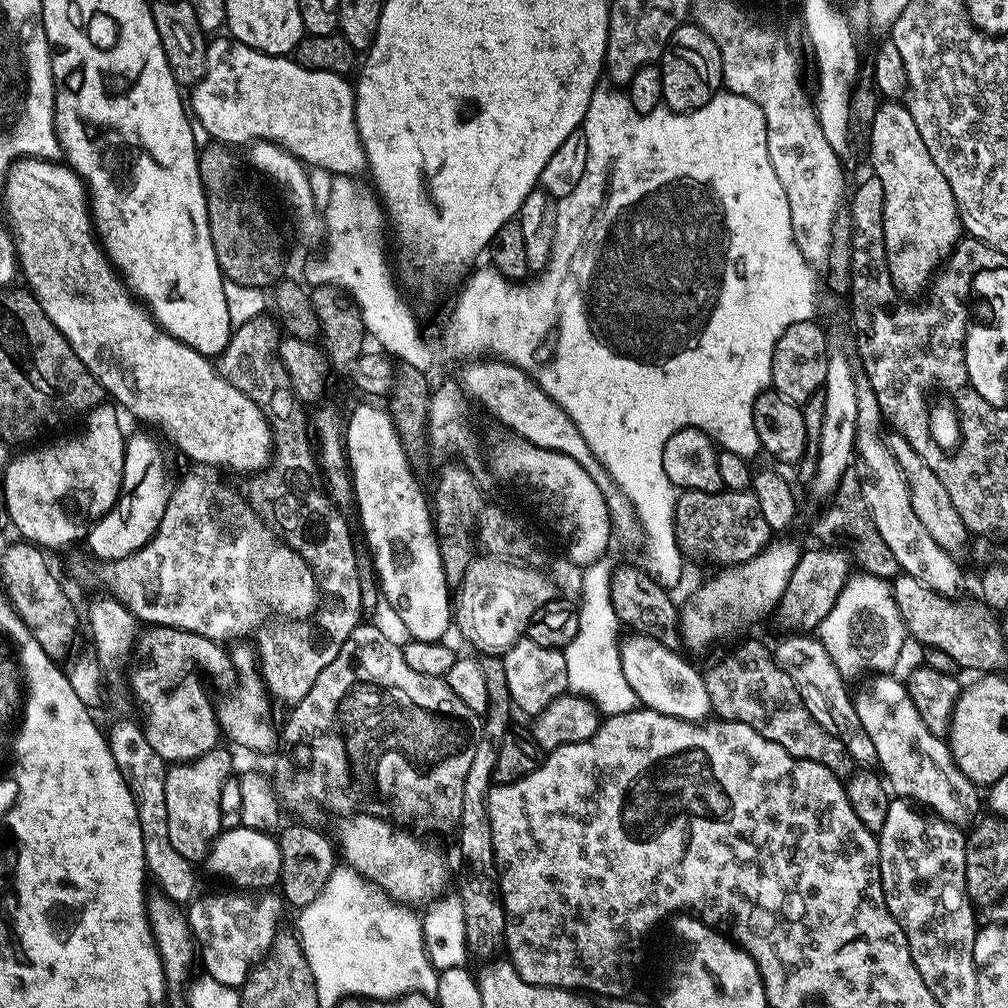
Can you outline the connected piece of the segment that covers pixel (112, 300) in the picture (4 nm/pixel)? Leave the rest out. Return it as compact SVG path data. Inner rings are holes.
M26 156L9 166L2 184L4 212L16 239L16 250L20 254L18 268L22 276L24 272L23 283L38 306L46 310L46 318L50 318L66 342L70 342L74 354L82 358L86 370L94 374L105 393L125 413L133 412L140 420L150 419L164 424L175 440L202 463L199 465L215 466L220 470L248 470L250 474L268 467L274 445L272 428L263 407L220 375L217 365L209 357L195 352L164 331L153 320L147 307L133 295L120 273L112 267L96 235L90 201L80 175L67 163Z

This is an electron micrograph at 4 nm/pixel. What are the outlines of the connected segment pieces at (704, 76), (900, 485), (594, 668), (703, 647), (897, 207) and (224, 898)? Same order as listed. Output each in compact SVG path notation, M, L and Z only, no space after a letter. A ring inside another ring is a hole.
M685 22L671 35L660 59L663 105L672 112L701 108L721 89L723 70L717 43L694 22Z
M857 375L858 390L858 426L856 427L855 459L860 468L860 492L864 495L863 507L871 516L882 542L890 546L890 554L898 558L898 566L905 576L918 578L935 592L955 597L956 592L964 584L964 572L960 569L961 561L950 555L934 538L930 538L926 526L914 515L914 506L910 502L910 486L906 482L906 474L902 474L902 466L898 466L898 458L890 450L886 439L886 423L880 412L878 398L872 389L868 377Z
M606 558L599 560L583 571L582 602L578 604L578 634L574 634L574 642L563 649L568 692L591 700L605 717L630 712L638 704L634 690L630 690L630 682L626 682L626 674L622 674L622 636L618 634L622 624L611 603L610 580L613 567L609 562Z
M776 538L754 558L741 564L724 566L717 576L712 576L679 609L678 635L692 652L704 652L719 640L728 640L743 628L759 622L763 616L771 617L776 611L786 582L794 574L794 566L800 561L801 545L788 538Z
M907 103L882 104L884 105L872 116L872 129L868 132L868 156L872 159L871 171L882 180L886 262L897 290L905 297L916 298L914 296L931 282L936 267L938 272L961 240L960 211L950 190L950 182L946 182L946 174L942 174L942 170L938 170L938 165L934 163L934 158L930 158L930 150L926 150L926 142L922 142L922 134L918 134L918 125L915 124Z
M229 890L230 892L216 892L213 896L204 896L201 895L199 898L193 899L191 903L187 905L186 911L191 919L192 927L194 929L194 934L198 939L198 950L202 955L202 964L204 960L203 971L207 975L214 977L218 982L222 982L226 986L231 988L239 989L243 985L244 980L257 964L263 960L264 955L271 948L274 938L276 937L277 932L281 931L282 924L280 924L280 915L283 914L284 908L286 909L285 901L282 899L281 893L276 890L263 890L263 891L251 891L251 890Z

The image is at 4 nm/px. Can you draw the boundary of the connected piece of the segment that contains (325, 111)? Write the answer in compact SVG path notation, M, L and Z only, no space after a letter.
M231 38L225 40L213 39L208 45L208 57L206 58L206 74L201 78L190 92L190 112L191 115L197 116L202 121L202 126L206 126L206 130L211 134L213 141L229 146L240 146L236 144L251 145L257 140L265 140L271 144L276 144L280 148L285 148L291 156L296 157L301 164L316 168L321 168L327 174L358 174L361 173L366 166L364 159L364 147L360 141L358 134L358 126L356 125L356 94L351 83L347 84L344 76L339 76L333 72L326 70L314 70L302 66L294 58L289 58L284 54L273 54L271 52L259 52L250 46L246 46L242 42Z

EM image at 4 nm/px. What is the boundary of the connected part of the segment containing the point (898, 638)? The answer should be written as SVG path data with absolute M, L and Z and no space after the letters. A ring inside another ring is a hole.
M849 575L834 608L822 618L818 638L822 646L826 646L826 654L830 654L830 662L838 666L845 681L852 682L863 672L891 673L904 652L904 640L909 639L908 627L904 624L891 583L883 576Z

